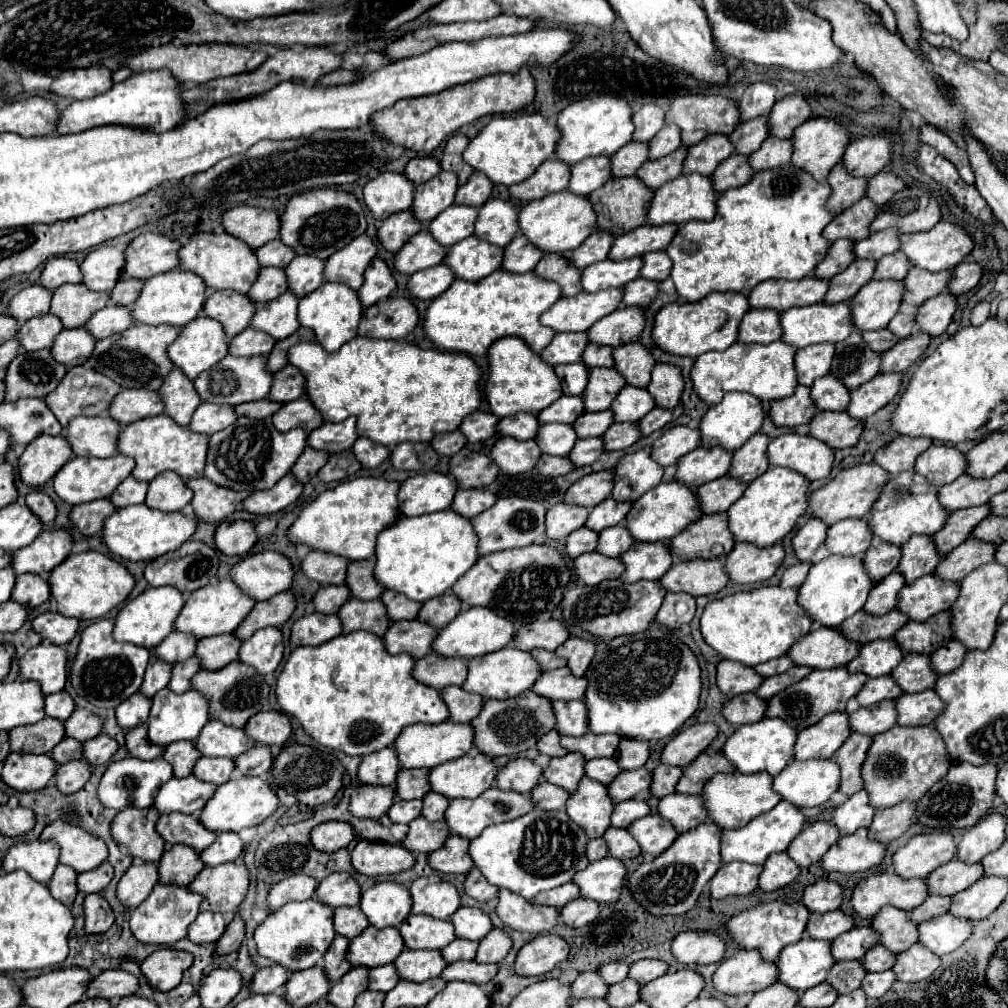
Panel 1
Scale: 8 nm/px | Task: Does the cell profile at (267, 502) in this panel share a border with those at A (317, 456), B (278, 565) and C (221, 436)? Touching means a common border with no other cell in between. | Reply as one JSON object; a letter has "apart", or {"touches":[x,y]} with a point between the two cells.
{"A":{"touches":[296,478]},"B":"apart","C":{"touches":[272,485]}}

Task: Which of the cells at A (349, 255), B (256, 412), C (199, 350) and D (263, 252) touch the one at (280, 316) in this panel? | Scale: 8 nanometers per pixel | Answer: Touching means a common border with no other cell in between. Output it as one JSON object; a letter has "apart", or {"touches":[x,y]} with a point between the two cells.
{"A":"apart","B":"apart","C":"apart","D":"apart"}

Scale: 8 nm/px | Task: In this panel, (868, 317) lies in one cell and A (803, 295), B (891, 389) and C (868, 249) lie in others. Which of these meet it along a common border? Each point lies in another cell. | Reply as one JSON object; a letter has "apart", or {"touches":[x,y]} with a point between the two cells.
{"A":"apart","B":"apart","C":"apart"}

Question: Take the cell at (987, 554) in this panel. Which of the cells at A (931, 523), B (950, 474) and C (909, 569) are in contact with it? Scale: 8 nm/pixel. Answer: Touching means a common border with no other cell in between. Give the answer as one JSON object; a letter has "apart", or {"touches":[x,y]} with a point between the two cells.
{"A":"apart","B":"apart","C":{"touches":[938,564]}}

